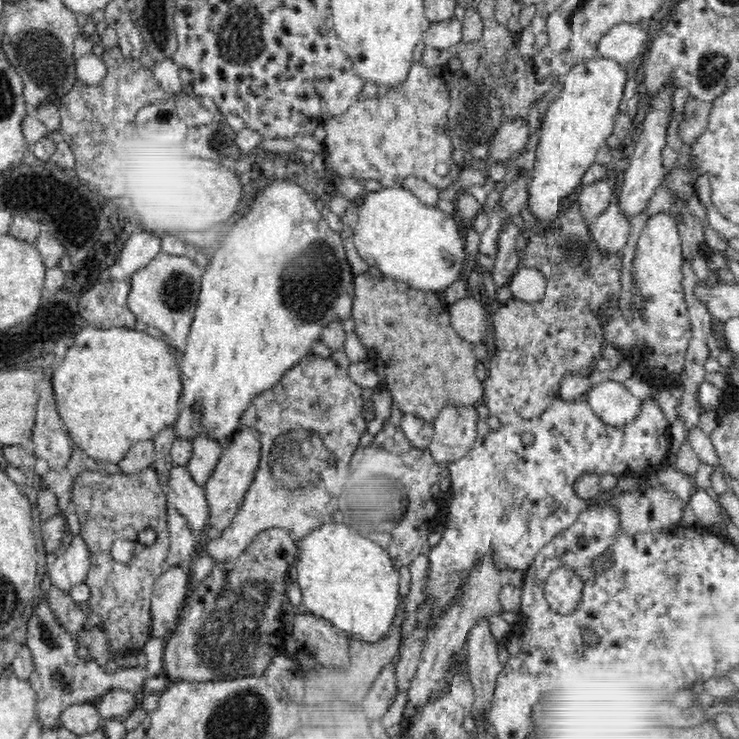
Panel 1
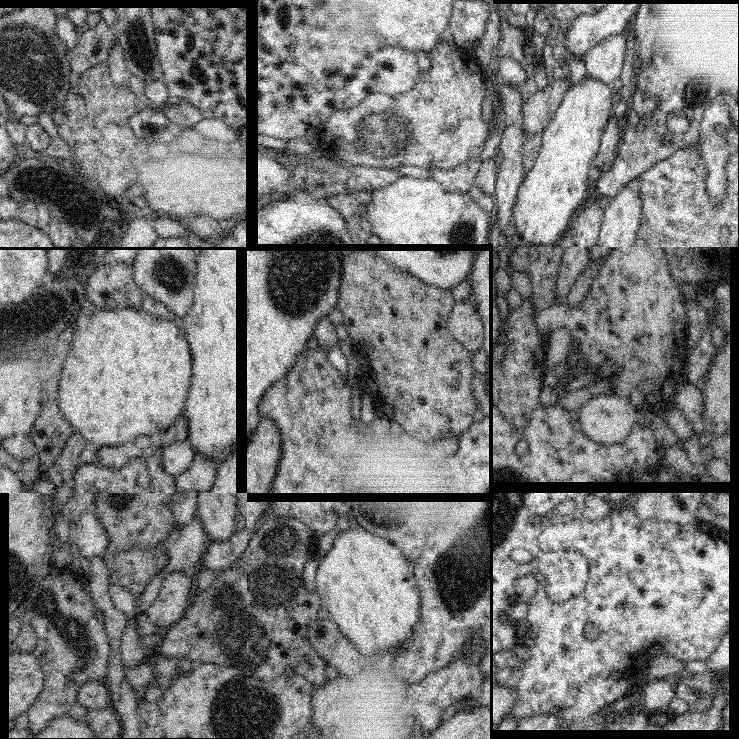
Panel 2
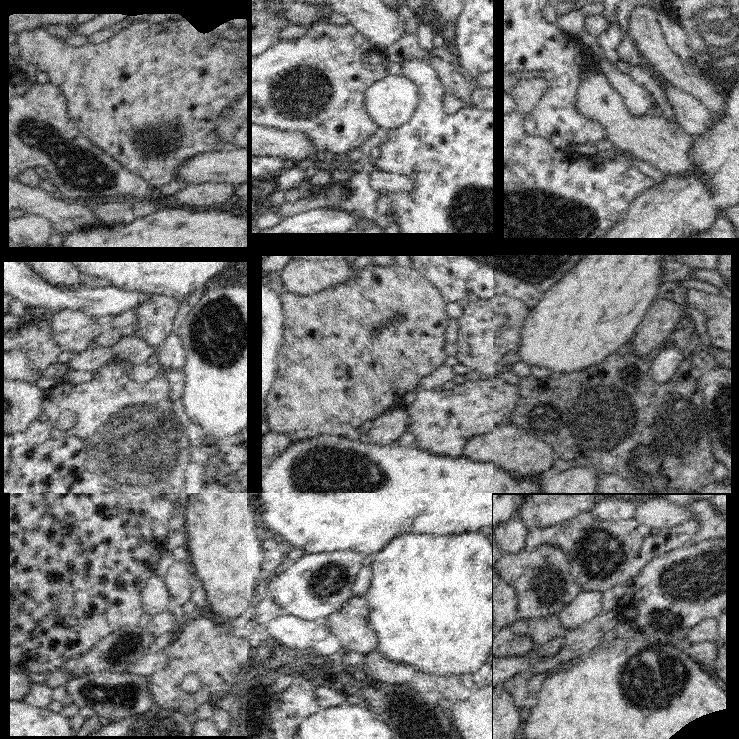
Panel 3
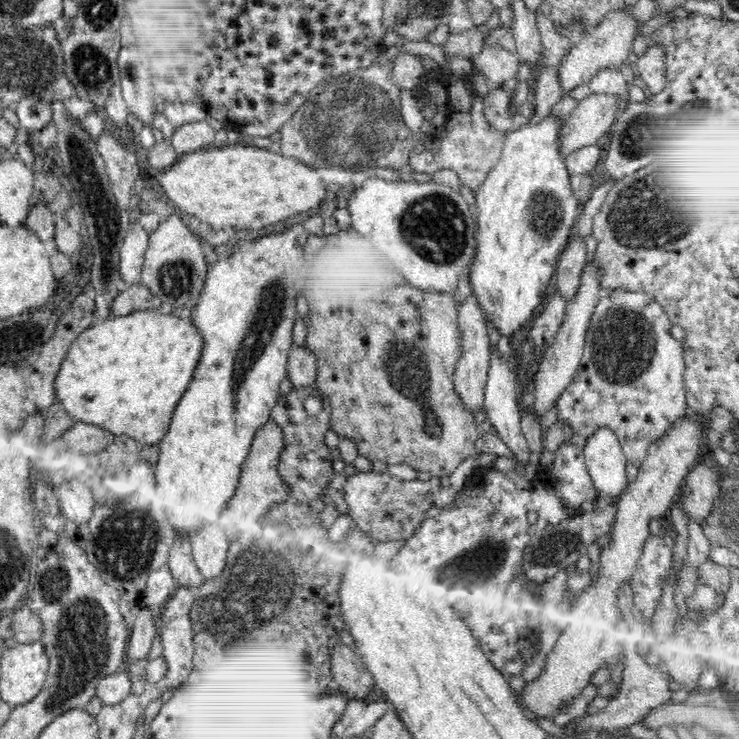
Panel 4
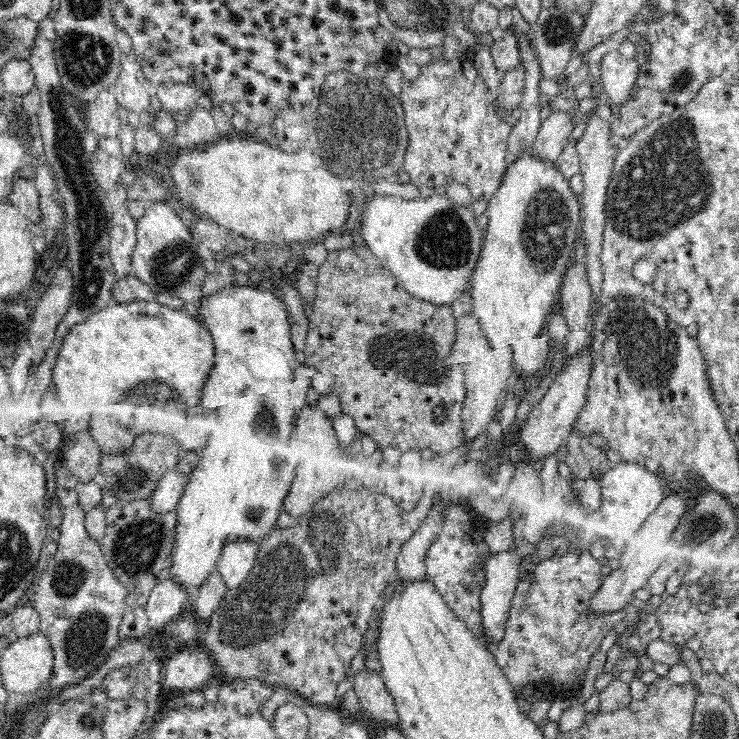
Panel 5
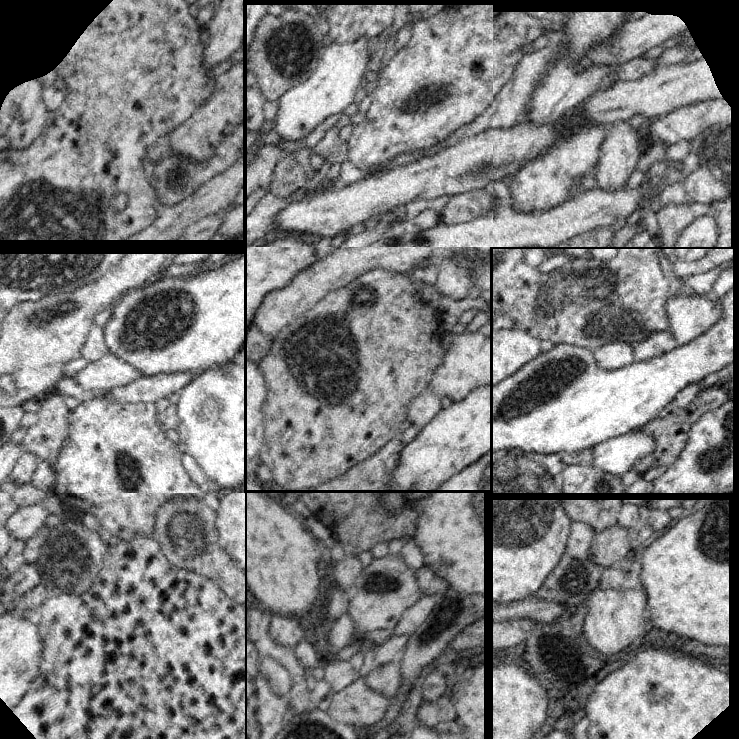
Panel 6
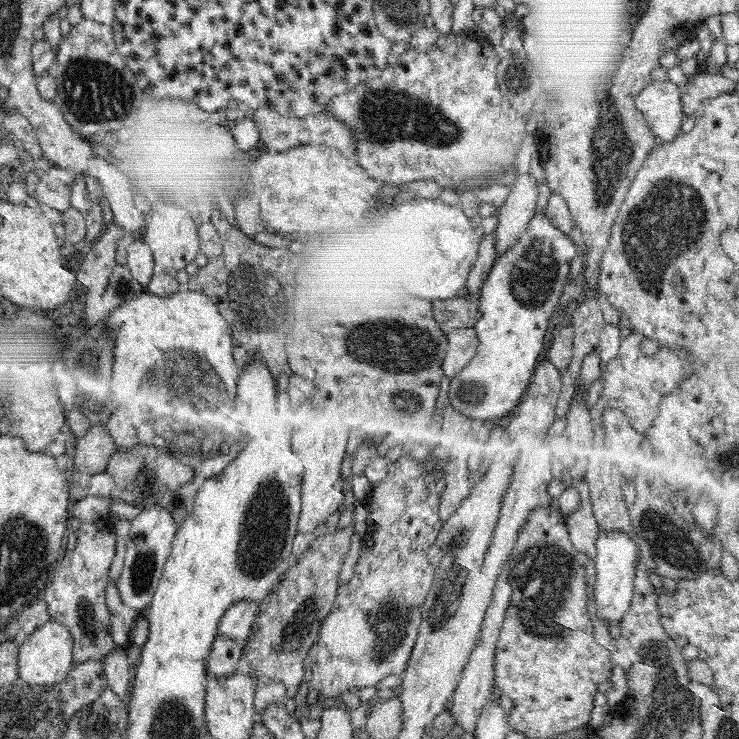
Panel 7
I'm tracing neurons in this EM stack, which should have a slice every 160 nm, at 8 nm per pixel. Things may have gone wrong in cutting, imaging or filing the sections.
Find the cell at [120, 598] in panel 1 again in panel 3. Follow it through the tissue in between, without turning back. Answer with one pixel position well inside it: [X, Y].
[543, 578]

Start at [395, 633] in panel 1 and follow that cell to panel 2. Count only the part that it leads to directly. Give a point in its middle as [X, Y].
[338, 704]

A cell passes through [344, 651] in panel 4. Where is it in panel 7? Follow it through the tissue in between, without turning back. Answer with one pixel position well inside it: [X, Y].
[384, 721]

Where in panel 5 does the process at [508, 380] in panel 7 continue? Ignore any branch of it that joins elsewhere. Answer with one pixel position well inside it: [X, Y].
[532, 232]

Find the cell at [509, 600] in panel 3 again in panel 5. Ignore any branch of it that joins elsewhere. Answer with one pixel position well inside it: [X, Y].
[113, 439]

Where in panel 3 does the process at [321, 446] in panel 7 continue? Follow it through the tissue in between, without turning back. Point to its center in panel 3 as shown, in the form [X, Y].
[504, 444]

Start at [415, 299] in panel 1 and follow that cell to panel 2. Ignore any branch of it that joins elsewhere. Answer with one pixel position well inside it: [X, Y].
[415, 373]

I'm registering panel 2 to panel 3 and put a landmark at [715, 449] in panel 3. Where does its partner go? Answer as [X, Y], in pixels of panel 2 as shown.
[220, 672]

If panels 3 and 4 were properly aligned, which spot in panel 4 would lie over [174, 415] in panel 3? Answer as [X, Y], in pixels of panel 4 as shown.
[372, 164]

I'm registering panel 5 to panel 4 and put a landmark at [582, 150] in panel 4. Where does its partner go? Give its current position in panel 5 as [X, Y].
[579, 136]

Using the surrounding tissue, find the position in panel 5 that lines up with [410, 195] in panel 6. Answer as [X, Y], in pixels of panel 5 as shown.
[497, 519]

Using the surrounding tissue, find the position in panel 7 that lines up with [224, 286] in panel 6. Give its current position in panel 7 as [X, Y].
[525, 329]

